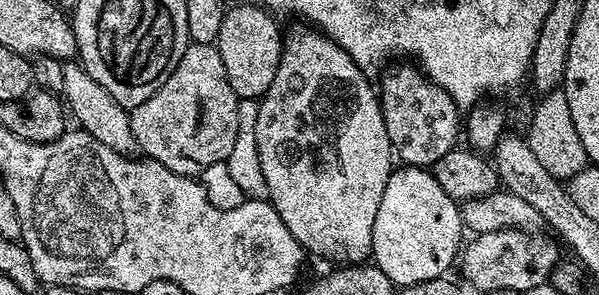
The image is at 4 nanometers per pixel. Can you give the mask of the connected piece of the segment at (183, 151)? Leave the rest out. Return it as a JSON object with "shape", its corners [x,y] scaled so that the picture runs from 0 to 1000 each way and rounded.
{"shape":[[[316,146],[311,183],[304,183],[304,197],[297,210],[297,224],[290,224],[290,251],[284,251],[284,264],[277,264],[277,278],[257,319],[250,319],[250,332],[244,332],[244,346],[237,346],[230,363],[219,369],[217,403],[220,414],[220,458],[224,488],[229,505],[235,502],[239,525],[249,542],[260,542],[270,563],[277,563],[277,576],[284,576],[299,597],[332,600],[337,576],[344,576],[344,563],[357,563],[359,556],[372,556],[381,539],[384,508],[391,508],[391,468],[397,468],[397,359],[401,339],[391,319],[391,305],[384,305],[384,278],[377,264],[377,224],[371,224],[371,183],[364,183],[359,149],[324,149]]]}

